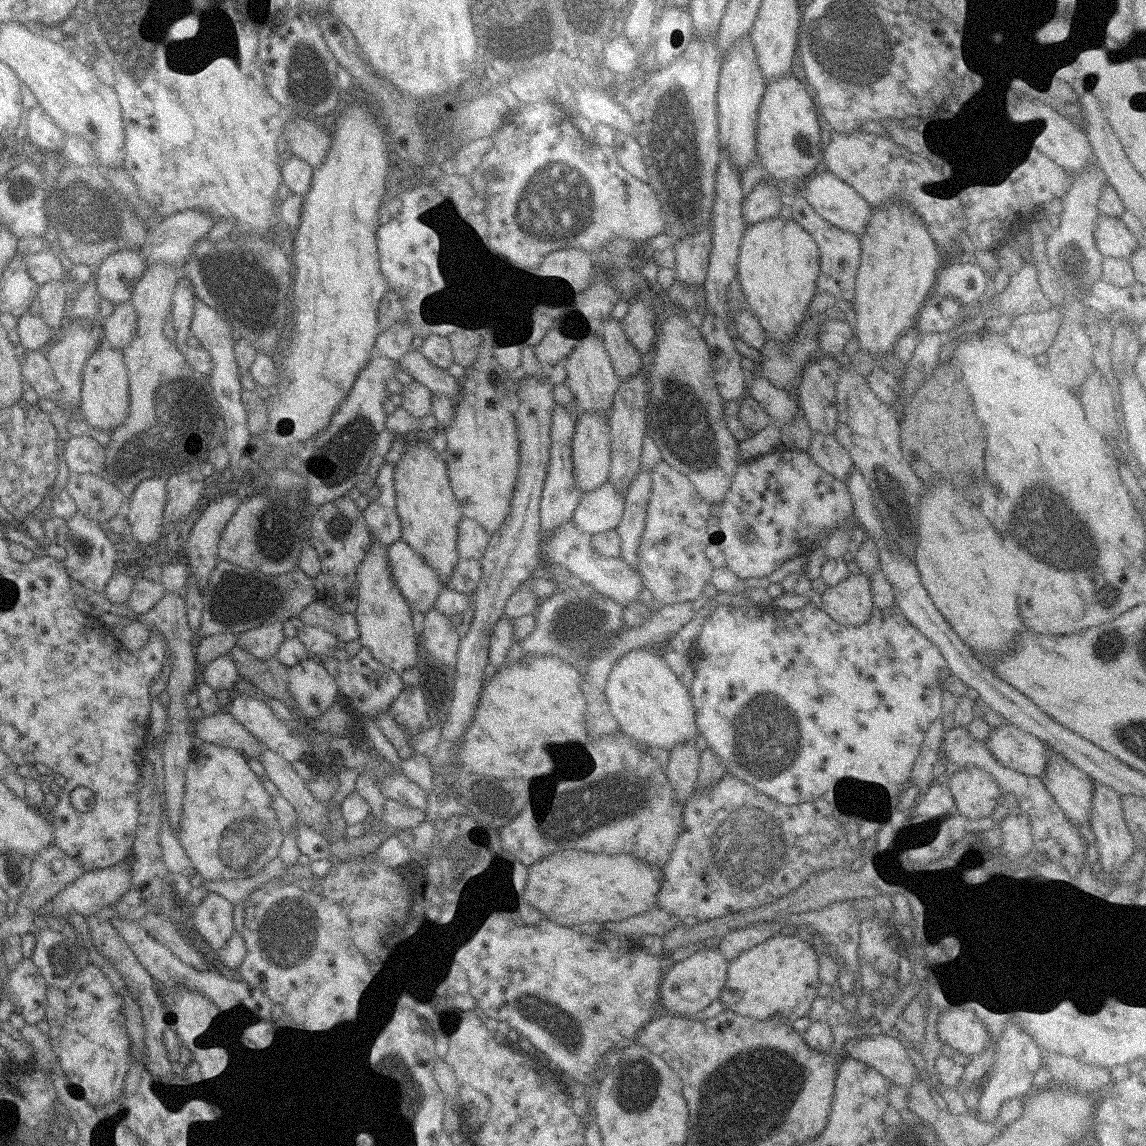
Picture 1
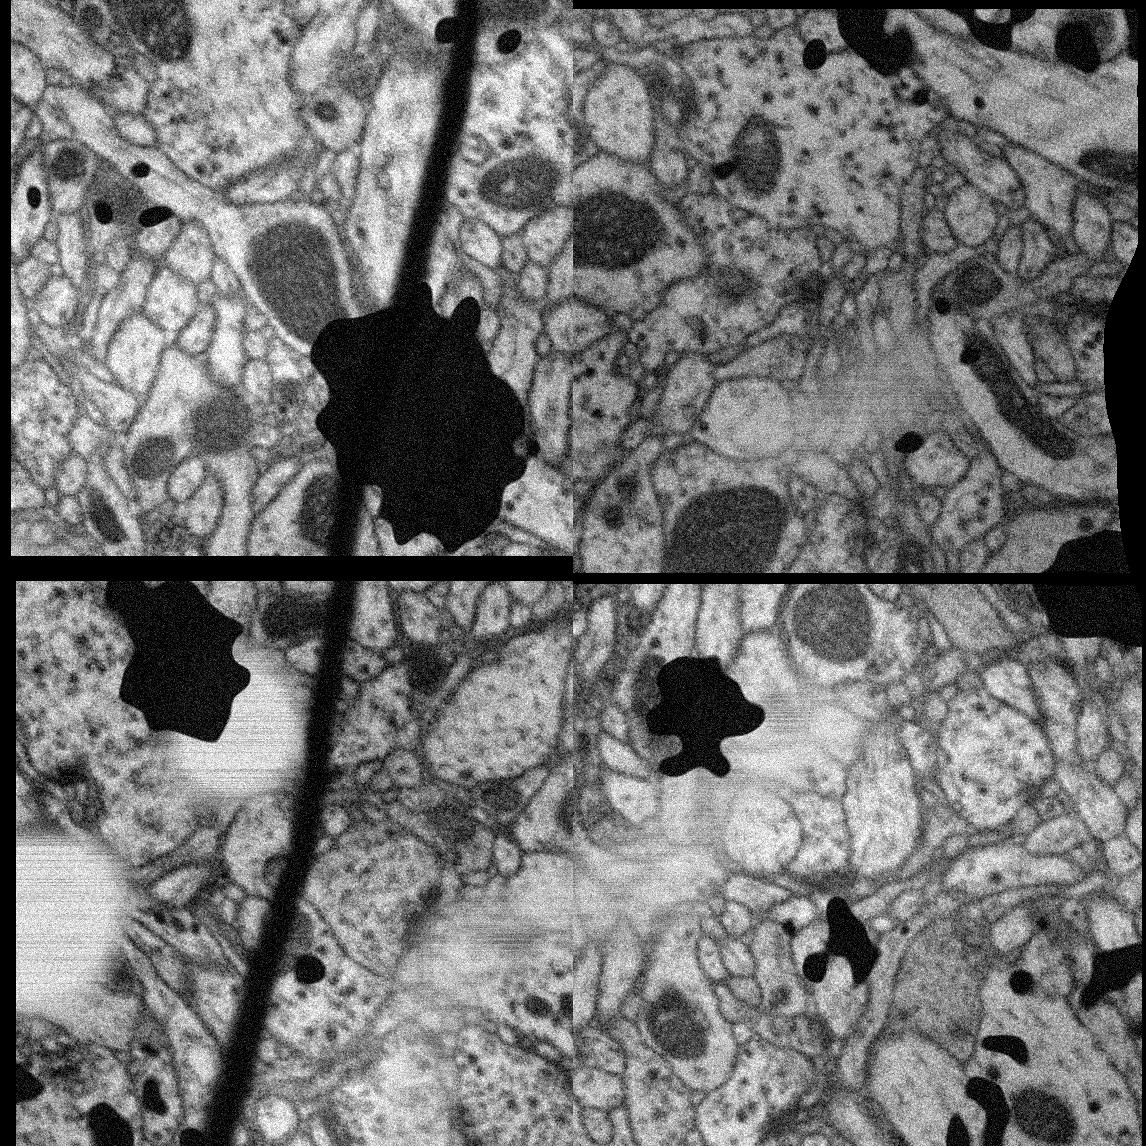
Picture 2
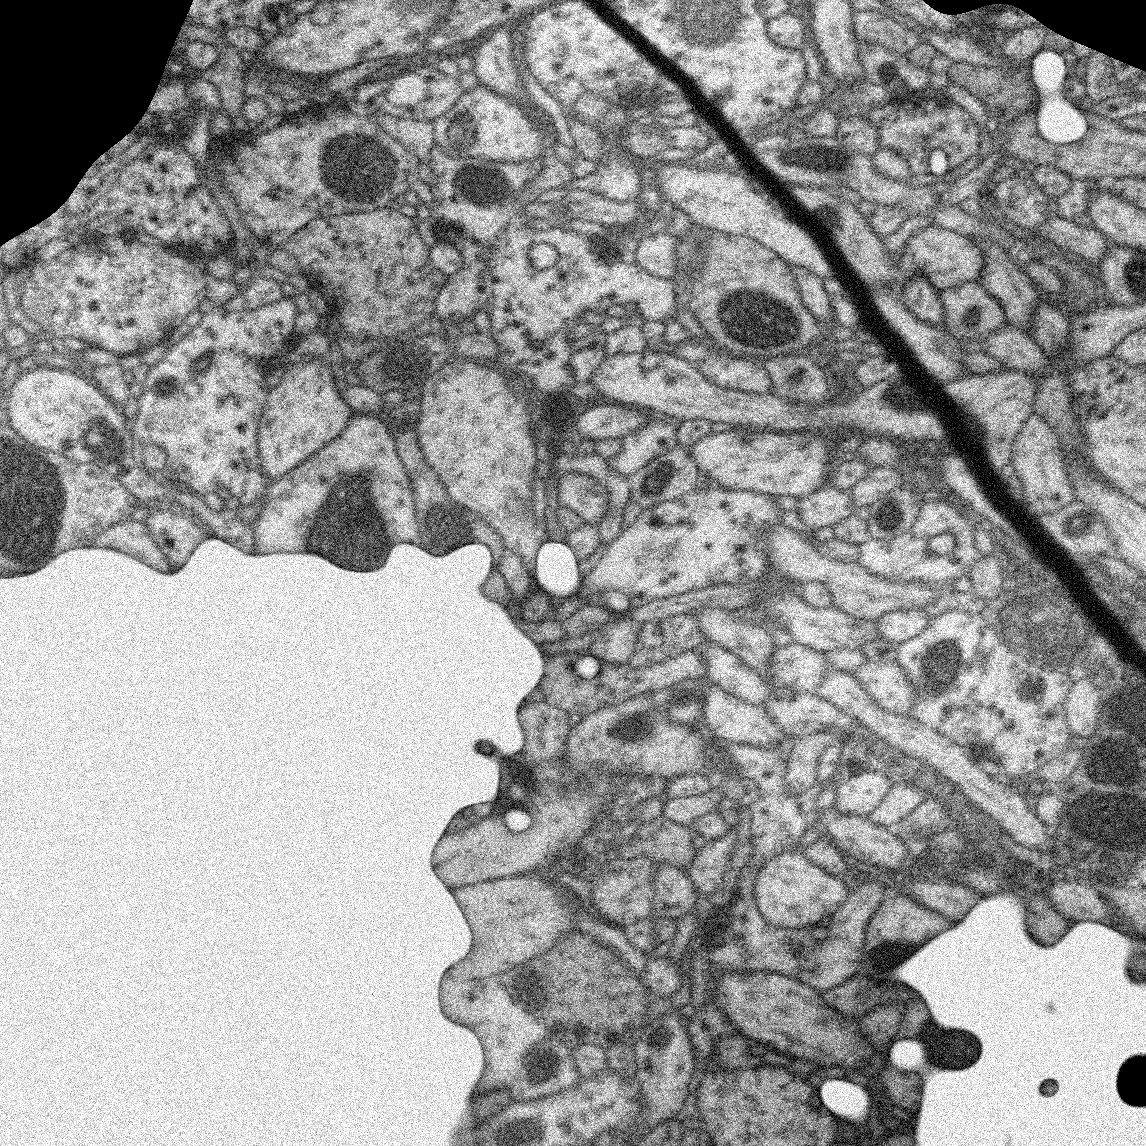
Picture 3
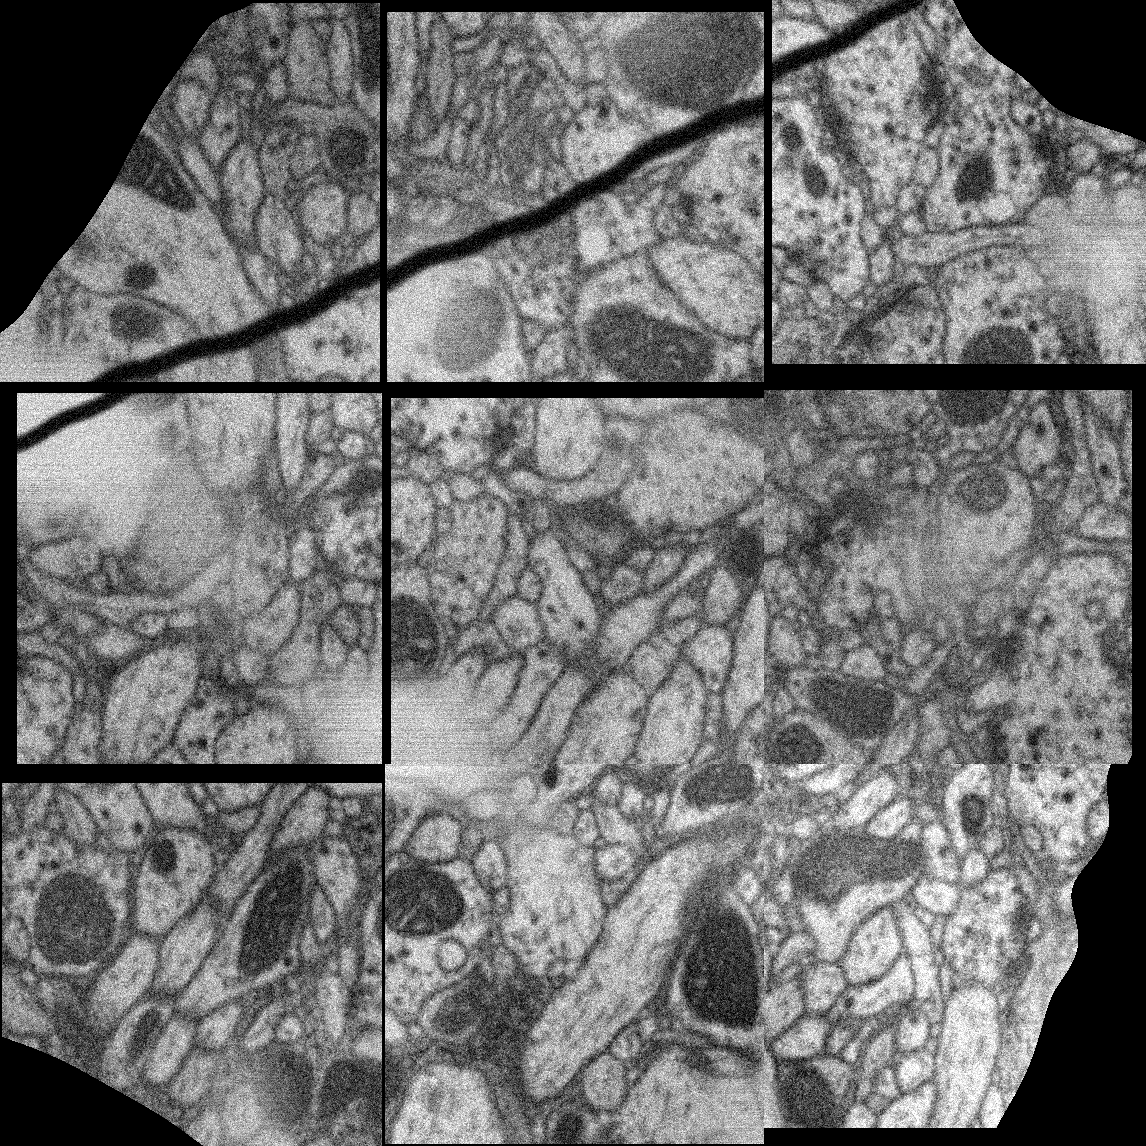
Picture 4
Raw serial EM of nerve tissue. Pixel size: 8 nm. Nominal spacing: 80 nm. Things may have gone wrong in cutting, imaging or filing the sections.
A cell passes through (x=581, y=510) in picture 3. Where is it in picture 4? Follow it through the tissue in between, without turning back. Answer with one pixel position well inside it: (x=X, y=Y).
(x=666, y=562)

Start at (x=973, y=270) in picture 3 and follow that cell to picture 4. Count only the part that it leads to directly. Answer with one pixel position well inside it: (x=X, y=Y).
(x=873, y=946)

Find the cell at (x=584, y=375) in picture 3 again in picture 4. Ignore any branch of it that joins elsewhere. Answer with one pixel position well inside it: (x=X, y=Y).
(x=776, y=576)

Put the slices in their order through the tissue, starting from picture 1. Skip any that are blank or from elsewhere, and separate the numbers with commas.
1, 4, 2, 3

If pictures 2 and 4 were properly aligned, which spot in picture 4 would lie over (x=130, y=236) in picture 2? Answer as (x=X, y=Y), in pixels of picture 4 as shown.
(x=814, y=1061)

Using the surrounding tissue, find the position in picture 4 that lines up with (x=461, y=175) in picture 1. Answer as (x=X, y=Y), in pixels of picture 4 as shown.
(x=483, y=971)

